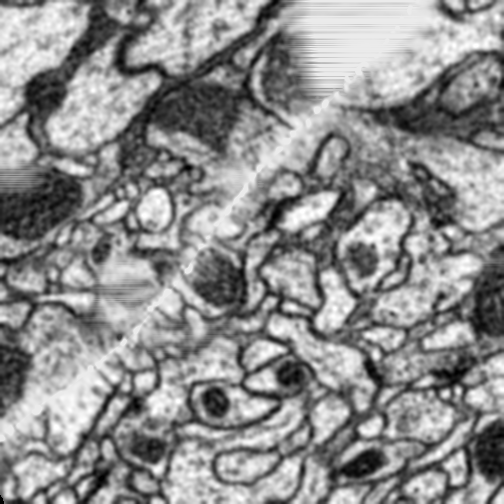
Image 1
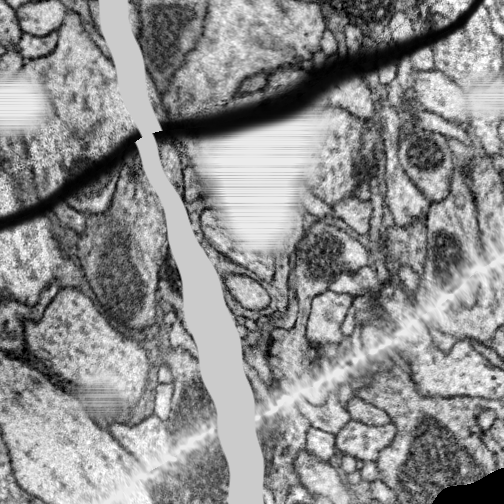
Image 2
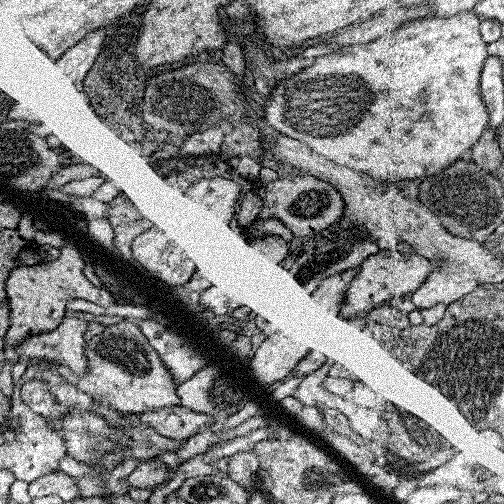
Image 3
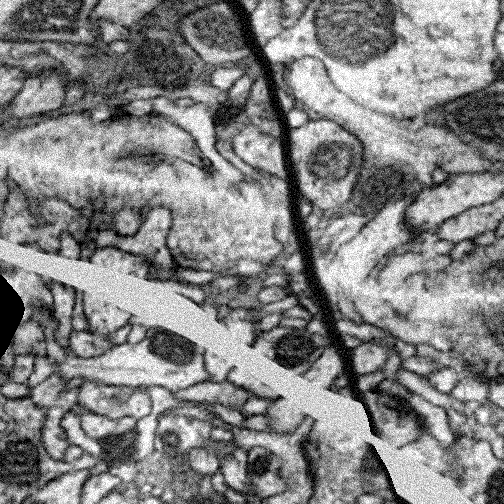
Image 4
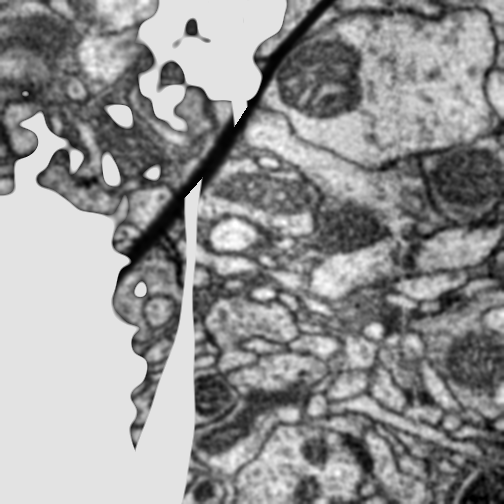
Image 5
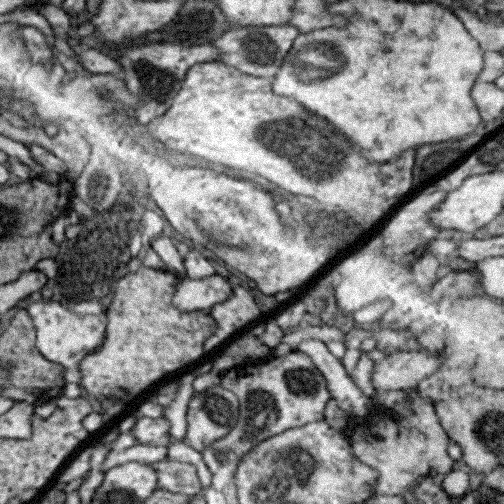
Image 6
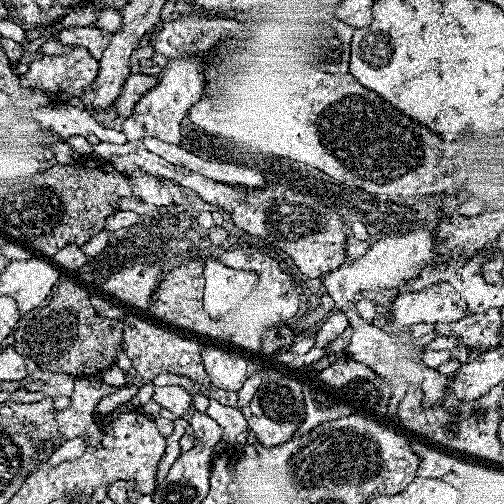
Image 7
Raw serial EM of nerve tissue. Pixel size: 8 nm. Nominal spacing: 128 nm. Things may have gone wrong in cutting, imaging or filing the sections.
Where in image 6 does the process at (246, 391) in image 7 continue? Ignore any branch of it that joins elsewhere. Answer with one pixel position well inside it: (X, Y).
(210, 380)

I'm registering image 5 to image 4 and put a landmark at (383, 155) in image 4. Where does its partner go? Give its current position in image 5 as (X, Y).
(355, 204)

